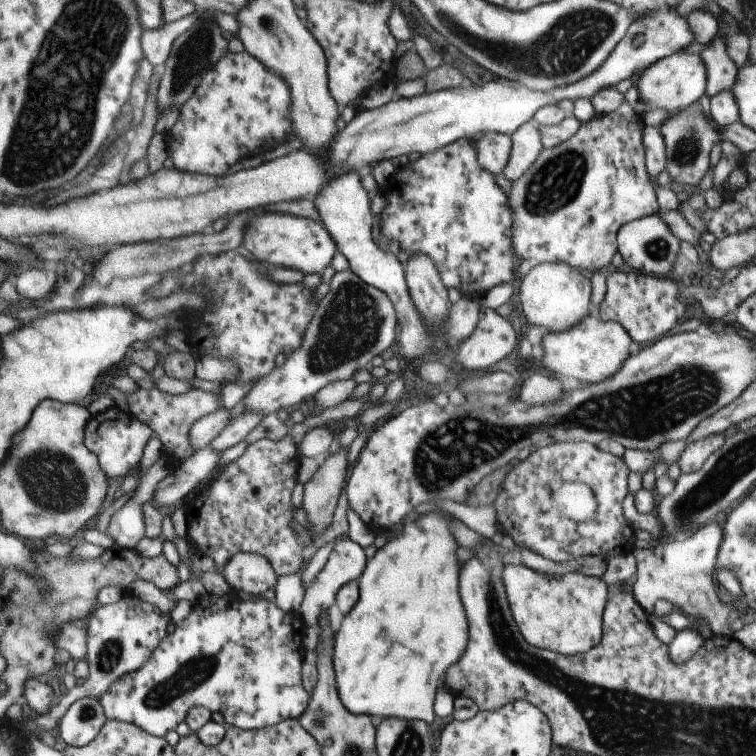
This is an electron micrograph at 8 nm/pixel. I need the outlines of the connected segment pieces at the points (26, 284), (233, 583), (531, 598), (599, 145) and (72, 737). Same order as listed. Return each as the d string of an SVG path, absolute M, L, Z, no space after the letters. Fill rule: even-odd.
M37 267L24 268L15 278L17 294L21 299L28 301L44 298L51 292L53 286L56 286L56 277L54 271L46 271Z
M237 553L222 574L232 589L248 594L271 594L278 581L270 562L253 553Z
M524 564L505 565L501 577L514 621L527 644L542 651L548 650L572 657L589 652L601 642L603 613L609 600L608 586L602 578L582 575L580 572L572 572L564 576L548 576L528 569Z
M624 102L617 110L611 114L598 115L591 121L581 124L580 129L569 140L550 149L543 149L538 159L532 167L519 179L514 181L510 195L507 196L508 205L512 212L511 244L513 256L520 261L535 260L538 265L542 263L564 262L574 269L589 270L607 273L611 269L614 256L619 253L617 246L617 235L622 226L634 220L659 213L659 201L657 200L656 187L652 185L645 166L645 149L643 146L643 126L642 119L637 112L627 102Z
M85 697L74 702L60 720L60 736L67 745L87 746L107 722L98 699Z

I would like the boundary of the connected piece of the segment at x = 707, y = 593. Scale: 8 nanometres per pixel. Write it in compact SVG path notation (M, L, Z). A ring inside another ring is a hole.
M724 517L707 523L695 534L688 535L680 541L659 540L648 549L633 549L637 561L636 582L633 598L648 614L657 600L674 602L690 618L700 618L707 622L714 635L732 636L728 624L731 604L722 603L716 595L716 581L713 572L717 568L717 559L723 540Z

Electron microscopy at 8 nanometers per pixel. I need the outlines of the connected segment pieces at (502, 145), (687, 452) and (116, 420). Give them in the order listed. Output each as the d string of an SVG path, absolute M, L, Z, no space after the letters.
M489 133L475 140L477 164L493 176L504 171L511 156L511 138L503 133Z
M719 433L689 443L677 461L681 472L685 474L697 472L704 462L724 445L725 440L726 436Z
M114 404L106 412L100 412L88 420L84 445L98 458L99 468L106 478L114 479L134 473L134 468L142 459L144 448L152 436L153 431L145 423Z

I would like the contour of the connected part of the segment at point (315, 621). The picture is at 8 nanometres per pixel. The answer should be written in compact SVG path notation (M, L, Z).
M349 539L336 544L324 569L318 572L318 576L312 580L311 584L308 584L302 605L298 612L296 612L296 614L299 614L303 618L307 627L319 626L321 615L328 613L331 606L335 604L338 592L350 582L360 579L365 570L367 560L365 550L356 542Z

